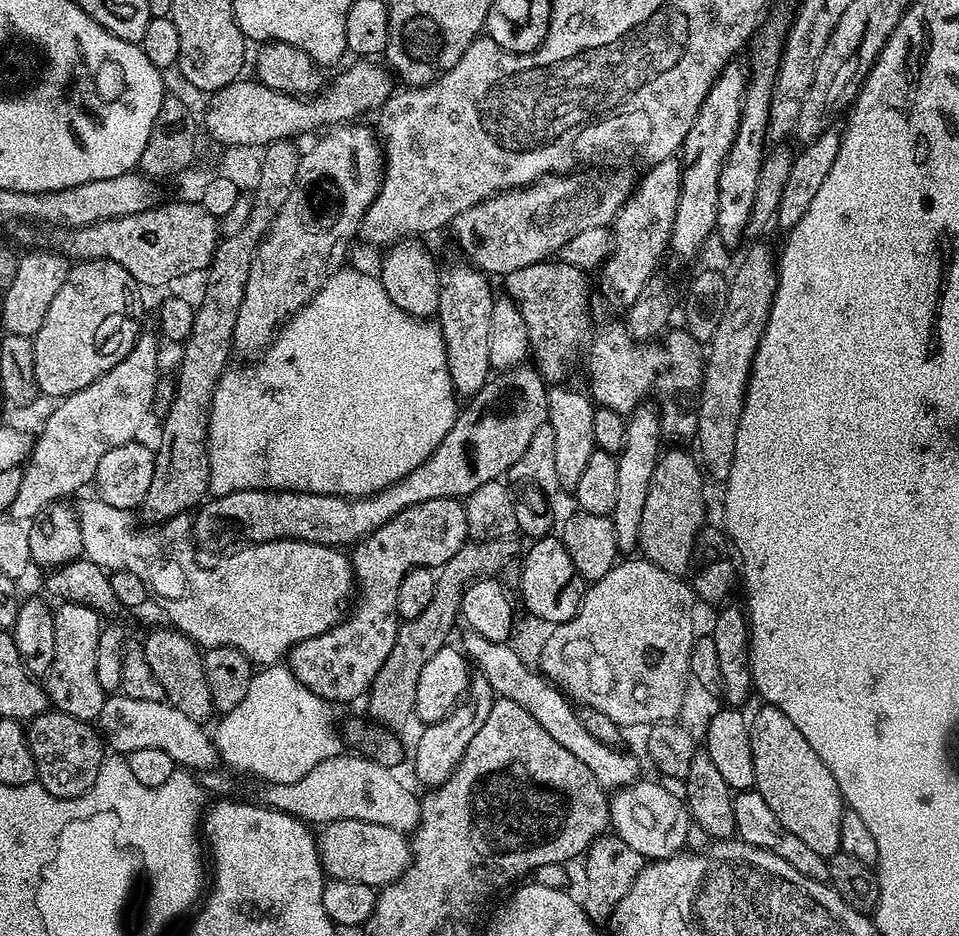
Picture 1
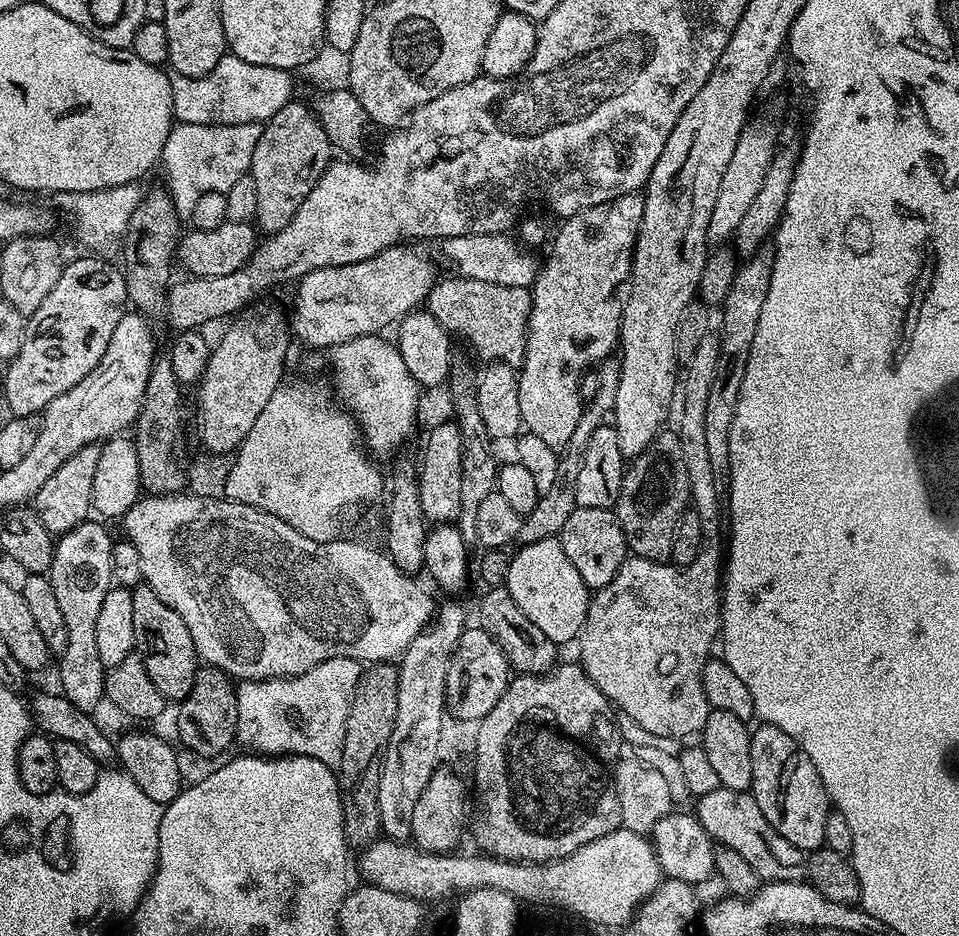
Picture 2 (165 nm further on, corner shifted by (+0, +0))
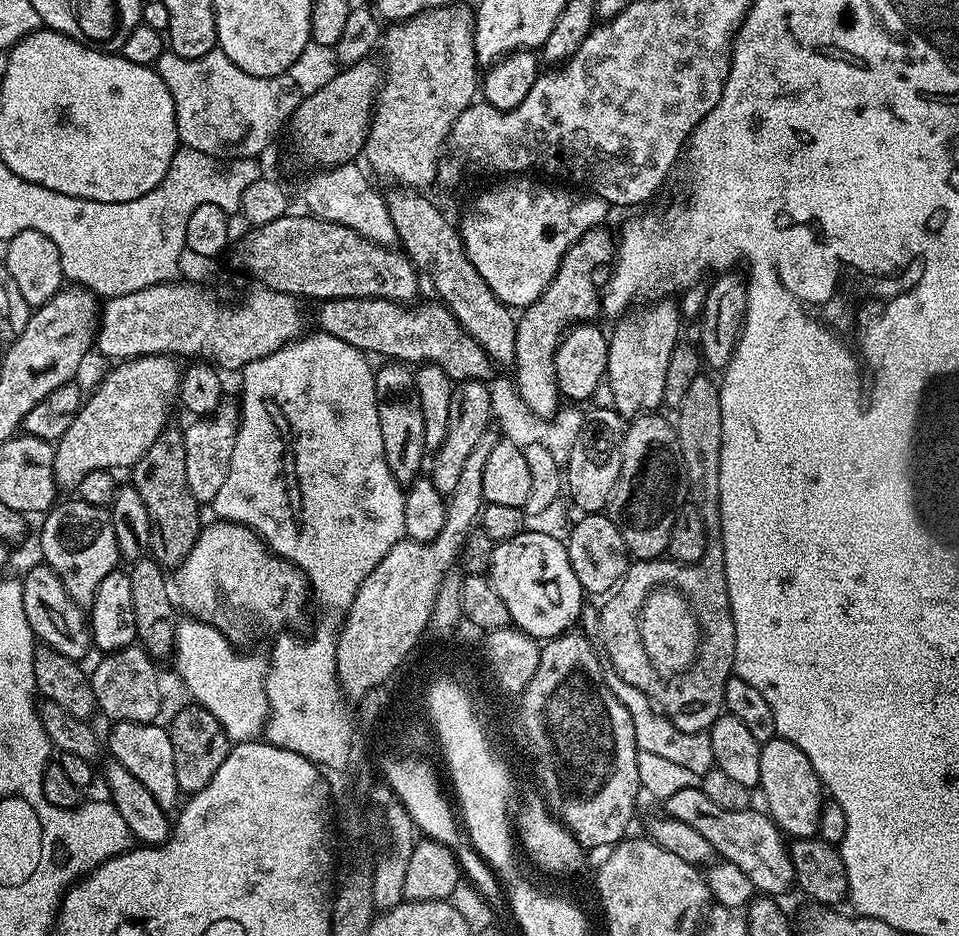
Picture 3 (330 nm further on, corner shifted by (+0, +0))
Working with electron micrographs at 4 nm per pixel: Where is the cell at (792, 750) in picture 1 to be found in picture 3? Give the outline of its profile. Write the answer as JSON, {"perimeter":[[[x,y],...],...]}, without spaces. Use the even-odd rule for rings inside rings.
{"perimeter":[[[773,738],[760,746],[760,783],[759,791],[764,791],[764,804],[767,815],[772,817],[776,827],[788,838],[816,836],[818,818],[826,799],[810,758],[794,746],[794,742]],[[768,807],[768,808],[767,808]]]}

